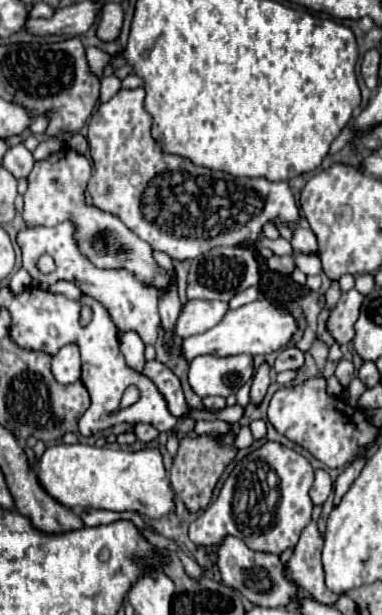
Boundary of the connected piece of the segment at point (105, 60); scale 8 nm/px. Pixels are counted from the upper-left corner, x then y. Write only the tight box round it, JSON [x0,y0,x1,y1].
[86,46,111,75]

